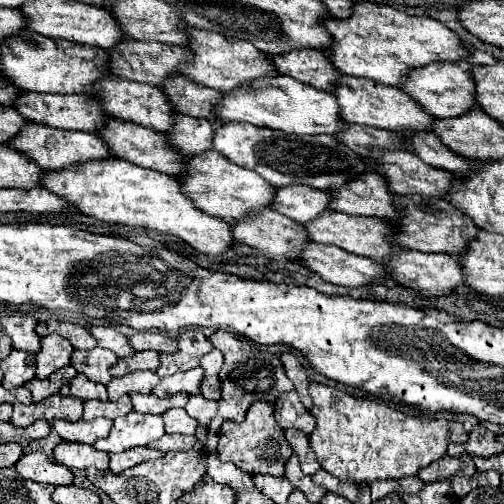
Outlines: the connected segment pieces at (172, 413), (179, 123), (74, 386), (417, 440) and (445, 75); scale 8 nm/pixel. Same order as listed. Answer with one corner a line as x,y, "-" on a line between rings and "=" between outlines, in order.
171,408
163,414
167,434
195,434
199,422
191,418
185,408
=
179,114
175,116
175,126
167,132
167,138
185,156
197,156
201,152
211,150
213,134
215,134
215,128
209,120
=
79,374
67,386
63,386
61,392
69,394
69,396
77,396
81,400
87,400
87,398
107,400
107,388
103,384
95,384
95,382
87,380
85,376
79,376
=
311,384
309,394
313,398
311,414
317,420
309,444
321,468
343,482
373,484
375,480
417,476
421,468
443,458
451,442
463,444
469,438
463,424
455,420
409,416
379,400
353,398
343,390
323,384
=
435,62
427,64
425,68
417,68
403,84
401,90
405,90
409,96
413,96
423,108
427,108
429,114
439,118
455,118
463,116
471,108
479,106
475,102
475,80
471,72
463,70
459,64
453,62

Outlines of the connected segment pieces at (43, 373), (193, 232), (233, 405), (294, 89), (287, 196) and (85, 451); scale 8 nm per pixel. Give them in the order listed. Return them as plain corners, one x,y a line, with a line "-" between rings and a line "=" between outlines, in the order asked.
51,334
41,338
41,352
37,354
37,378
45,380
53,372
57,372
63,366
69,366
73,346
63,340
63,336
=
121,158
87,162
83,166
49,172
43,180
43,188
67,198
91,218
109,224
143,226
147,230
175,234
191,244
197,252
203,252
207,256
221,256
235,244
231,224
219,220
217,216
207,216
203,210
195,208
189,196
181,190
179,178
141,168
=
217,330
211,336
211,344
217,350
221,350
225,356
225,364
219,374
223,382
223,400
219,402
219,412
215,416
217,422
235,420
239,424
243,422
245,412
253,402
259,402
259,400
275,402
283,392
293,390
293,384
287,378
279,356
275,356
269,348
253,346
249,340
241,340
229,330
=
291,76
261,78
261,80
255,80
251,90
237,88
225,94
225,98
219,102
217,116
219,120
227,120
227,122
233,122
233,120
249,122
255,126
267,126
273,130
281,130
287,134
299,134
299,136
305,136
305,134
337,136
339,132
343,132
343,126
347,124
341,118
339,102
335,94
311,88
=
291,184
285,188
277,188
273,210
291,216
299,224
307,224
323,216
323,212
331,212
331,198
333,196
329,196
329,192
319,192
315,188
=
61,442
53,448
53,456
57,462
65,464
67,468
89,468
89,466
97,470
109,468
109,454
99,452
95,446

